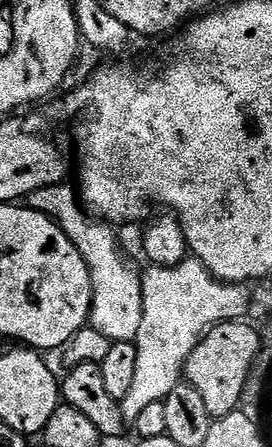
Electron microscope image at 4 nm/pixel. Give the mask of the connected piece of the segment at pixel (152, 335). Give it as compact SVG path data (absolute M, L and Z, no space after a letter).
M188 258L172 268L148 267L142 273L143 278L143 317L141 318L141 330L137 330L137 338L133 341L137 350L137 370L133 377L133 387L129 394L119 401L119 409L125 418L133 418L141 414L141 410L153 406L153 402L163 402L185 376L187 359L189 354L207 335L210 328L216 324L222 324L228 320L243 320L251 311L250 291L242 284L226 284L224 280L217 280L212 272L206 268L200 260Z

